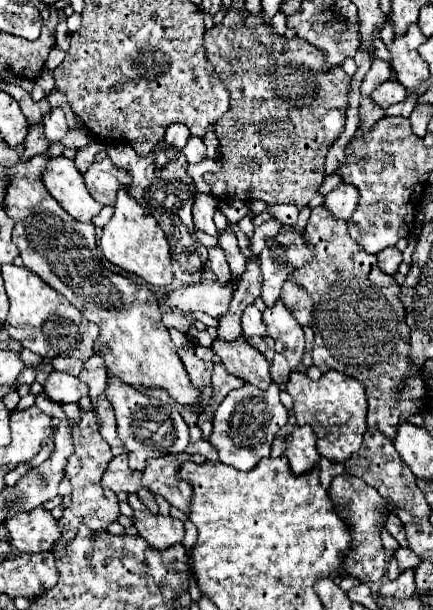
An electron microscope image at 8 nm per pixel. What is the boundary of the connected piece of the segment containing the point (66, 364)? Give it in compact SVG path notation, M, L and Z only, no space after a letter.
M54 358L52 364L54 364L54 370L68 372L72 376L78 376L78 372L82 370L82 360L76 360L76 358Z

